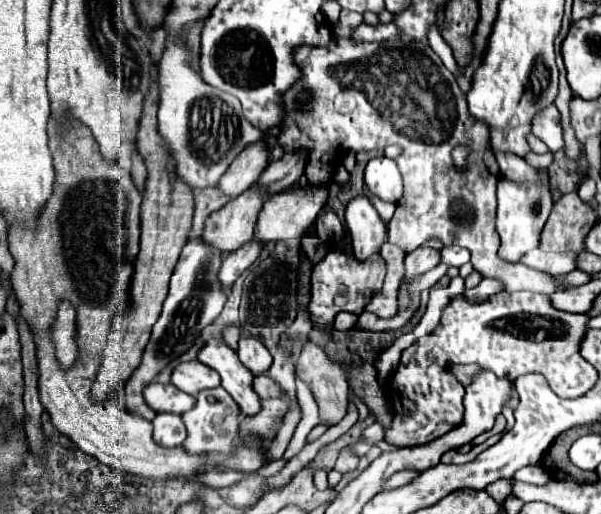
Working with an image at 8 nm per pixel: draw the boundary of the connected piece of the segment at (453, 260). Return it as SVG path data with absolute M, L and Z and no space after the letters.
M446 246L446 248L440 250L440 254L442 254L442 262L446 262L448 266L458 266L460 268L462 264L470 262L470 252L466 254L465 248L460 248L459 251L459 246Z

